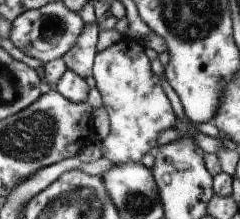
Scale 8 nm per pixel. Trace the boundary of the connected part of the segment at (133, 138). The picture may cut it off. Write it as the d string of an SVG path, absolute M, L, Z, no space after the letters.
M128 36L95 55L92 75L110 120L110 131L102 139L101 150L112 164L143 162L143 156L160 145L159 134L175 127L177 122L161 80L151 70L150 61L144 48Z

